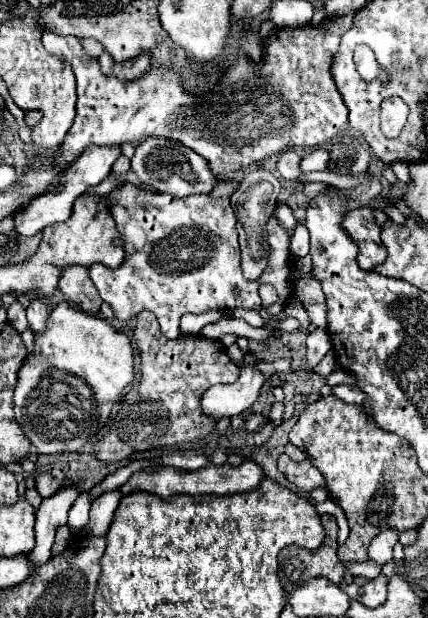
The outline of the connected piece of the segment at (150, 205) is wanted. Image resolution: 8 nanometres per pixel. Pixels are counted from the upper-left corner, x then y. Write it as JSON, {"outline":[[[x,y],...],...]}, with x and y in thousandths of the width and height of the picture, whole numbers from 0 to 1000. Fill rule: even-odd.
{"outline":[[[290,296],[290,303],[280,303],[280,306],[271,306],[266,312],[257,312],[252,322],[262,322],[262,335],[257,335],[257,338],[262,338],[262,351],[266,351],[266,358],[271,358],[271,367],[276,367],[276,374],[280,374],[280,380],[285,380],[285,390],[290,390],[294,419],[290,419],[290,426],[285,426],[276,435],[252,435],[252,432],[243,432],[243,429],[215,429],[215,432],[210,432],[210,451],[215,451],[220,464],[229,468],[234,481],[262,497],[266,513],[271,513],[276,519],[299,523],[299,519],[304,519],[308,513],[318,513],[332,500],[346,500],[346,503],[355,503],[355,506],[369,513],[369,523],[374,523],[383,542],[388,542],[393,549],[411,549],[411,542],[421,539],[421,513],[425,513],[430,506],[458,506],[458,510],[467,510],[467,506],[481,506],[486,500],[495,500],[495,503],[542,503],[542,500],[551,500],[551,497],[593,500],[593,503],[612,503],[612,500],[617,500],[617,503],[631,506],[631,510],[650,510],[650,506],[664,503],[664,494],[668,494],[673,481],[682,477],[682,461],[678,461],[678,442],[682,442],[682,435],[678,435],[678,422],[673,422],[673,413],[678,413],[678,387],[673,387],[673,377],[668,377],[668,374],[654,367],[654,361],[645,358],[645,351],[631,351],[631,358],[626,358],[626,396],[631,396],[631,416],[626,416],[631,422],[626,422],[626,432],[617,435],[617,442],[603,448],[598,458],[579,458],[579,455],[570,451],[570,445],[565,445],[565,435],[561,435],[561,396],[556,396],[556,374],[551,374],[551,348],[547,348],[542,335],[537,335],[537,322],[533,322],[533,319],[495,322],[495,319],[486,319],[486,316],[449,316],[449,319],[439,319],[439,322],[411,322],[411,319],[402,319],[402,316],[350,312],[350,309],[336,309],[336,306],[327,306],[327,303],[308,299],[308,296]],[[612,458],[640,461],[640,468],[645,468],[645,474],[650,474],[650,487],[645,487],[640,494],[631,494],[631,497],[617,497],[617,494],[612,494],[612,484],[607,484],[607,477],[603,477],[603,464],[607,464]]]}

